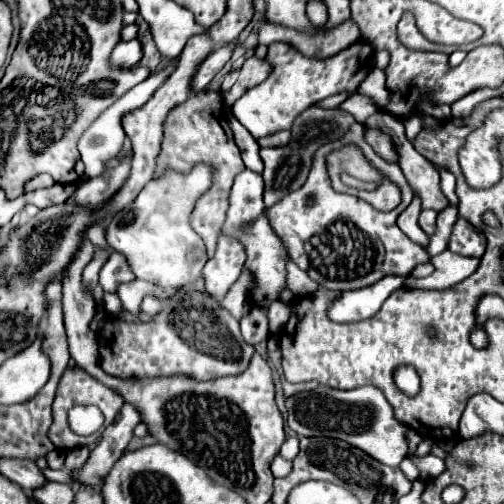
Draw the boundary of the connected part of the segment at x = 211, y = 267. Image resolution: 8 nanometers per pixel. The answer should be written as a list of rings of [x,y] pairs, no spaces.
[[[220,234],[216,254],[204,266],[206,292],[216,302],[222,302],[230,286],[238,280],[242,272],[242,260],[246,260],[246,252],[242,252],[238,240],[230,240],[228,236]]]

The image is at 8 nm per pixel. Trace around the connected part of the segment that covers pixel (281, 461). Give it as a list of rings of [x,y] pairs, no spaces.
[[[280,454],[274,458],[274,476],[276,476],[276,478],[286,476],[286,474],[290,472],[290,468],[292,468],[292,462],[290,462],[290,460],[282,458]]]

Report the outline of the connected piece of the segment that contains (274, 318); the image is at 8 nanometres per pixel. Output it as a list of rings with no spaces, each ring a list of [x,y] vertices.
[[[282,302],[272,304],[272,306],[270,306],[270,312],[268,312],[270,332],[272,332],[272,334],[274,334],[274,332],[278,332],[278,330],[280,330],[280,326],[286,322],[286,318],[288,318],[288,308],[286,308]]]

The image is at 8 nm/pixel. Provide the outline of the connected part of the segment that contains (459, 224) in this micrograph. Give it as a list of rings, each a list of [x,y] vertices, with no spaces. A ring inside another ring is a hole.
[[[458,218],[448,240],[448,250],[460,256],[480,258],[486,248],[486,238],[466,218]]]

